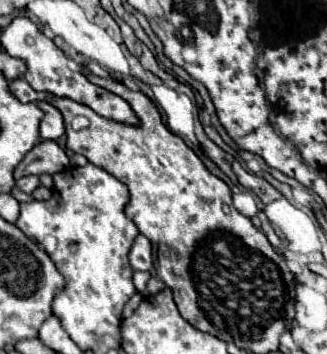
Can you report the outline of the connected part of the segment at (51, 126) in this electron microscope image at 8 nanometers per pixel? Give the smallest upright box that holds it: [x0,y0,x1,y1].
[36,101,64,141]

